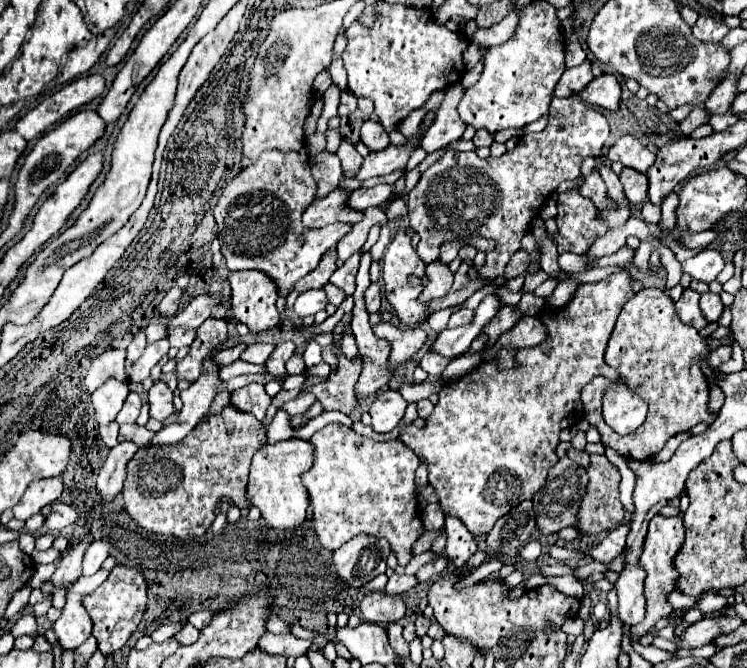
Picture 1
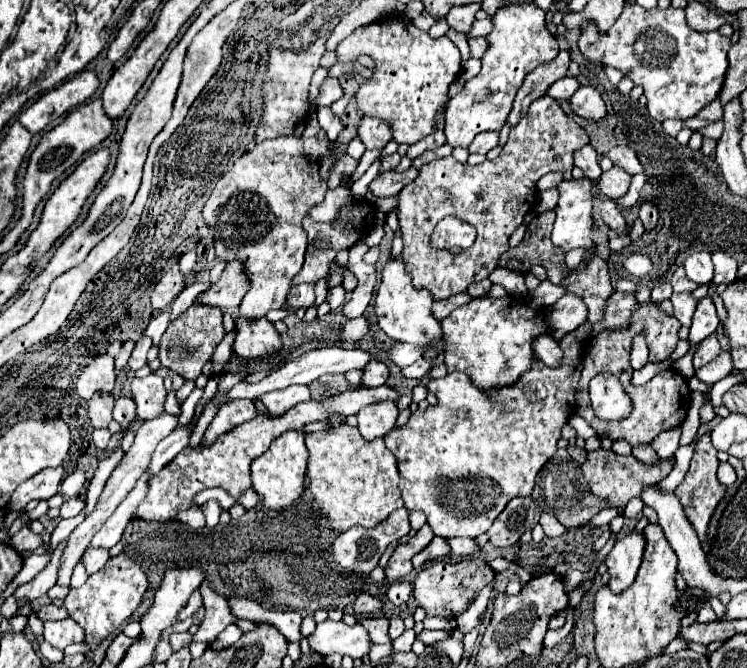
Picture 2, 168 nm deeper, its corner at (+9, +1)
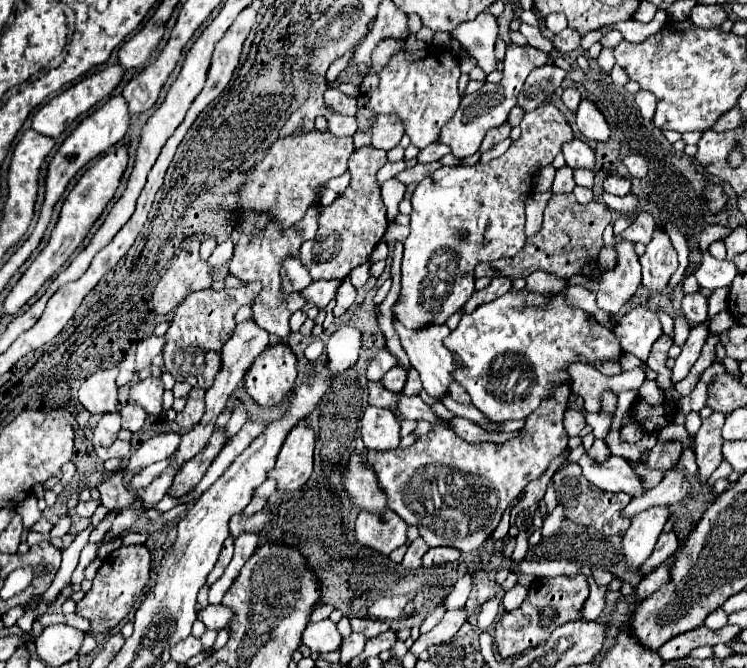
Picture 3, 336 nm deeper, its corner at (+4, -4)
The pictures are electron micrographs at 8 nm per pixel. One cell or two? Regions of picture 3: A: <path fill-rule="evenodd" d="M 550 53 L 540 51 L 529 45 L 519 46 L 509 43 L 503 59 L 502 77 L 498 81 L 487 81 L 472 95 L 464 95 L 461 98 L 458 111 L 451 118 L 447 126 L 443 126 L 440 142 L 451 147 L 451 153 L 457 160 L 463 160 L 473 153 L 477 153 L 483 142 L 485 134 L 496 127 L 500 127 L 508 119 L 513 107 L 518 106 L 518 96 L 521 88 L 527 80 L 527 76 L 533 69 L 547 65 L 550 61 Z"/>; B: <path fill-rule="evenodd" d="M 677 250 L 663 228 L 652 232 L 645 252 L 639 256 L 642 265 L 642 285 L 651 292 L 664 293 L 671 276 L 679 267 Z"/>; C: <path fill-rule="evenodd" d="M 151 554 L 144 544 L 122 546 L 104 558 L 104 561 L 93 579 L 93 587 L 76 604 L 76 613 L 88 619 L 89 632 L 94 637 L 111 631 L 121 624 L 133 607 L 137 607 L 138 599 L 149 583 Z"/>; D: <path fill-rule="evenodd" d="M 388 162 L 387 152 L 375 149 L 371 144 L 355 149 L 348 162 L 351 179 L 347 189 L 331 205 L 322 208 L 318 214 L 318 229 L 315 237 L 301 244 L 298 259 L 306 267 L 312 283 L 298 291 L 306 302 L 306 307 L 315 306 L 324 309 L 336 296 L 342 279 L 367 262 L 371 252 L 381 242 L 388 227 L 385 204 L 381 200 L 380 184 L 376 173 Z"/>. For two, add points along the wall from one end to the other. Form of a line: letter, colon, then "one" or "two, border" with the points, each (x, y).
A: one
B: one
C: one
D: two, border (312, 280), (337, 279), (340, 281)

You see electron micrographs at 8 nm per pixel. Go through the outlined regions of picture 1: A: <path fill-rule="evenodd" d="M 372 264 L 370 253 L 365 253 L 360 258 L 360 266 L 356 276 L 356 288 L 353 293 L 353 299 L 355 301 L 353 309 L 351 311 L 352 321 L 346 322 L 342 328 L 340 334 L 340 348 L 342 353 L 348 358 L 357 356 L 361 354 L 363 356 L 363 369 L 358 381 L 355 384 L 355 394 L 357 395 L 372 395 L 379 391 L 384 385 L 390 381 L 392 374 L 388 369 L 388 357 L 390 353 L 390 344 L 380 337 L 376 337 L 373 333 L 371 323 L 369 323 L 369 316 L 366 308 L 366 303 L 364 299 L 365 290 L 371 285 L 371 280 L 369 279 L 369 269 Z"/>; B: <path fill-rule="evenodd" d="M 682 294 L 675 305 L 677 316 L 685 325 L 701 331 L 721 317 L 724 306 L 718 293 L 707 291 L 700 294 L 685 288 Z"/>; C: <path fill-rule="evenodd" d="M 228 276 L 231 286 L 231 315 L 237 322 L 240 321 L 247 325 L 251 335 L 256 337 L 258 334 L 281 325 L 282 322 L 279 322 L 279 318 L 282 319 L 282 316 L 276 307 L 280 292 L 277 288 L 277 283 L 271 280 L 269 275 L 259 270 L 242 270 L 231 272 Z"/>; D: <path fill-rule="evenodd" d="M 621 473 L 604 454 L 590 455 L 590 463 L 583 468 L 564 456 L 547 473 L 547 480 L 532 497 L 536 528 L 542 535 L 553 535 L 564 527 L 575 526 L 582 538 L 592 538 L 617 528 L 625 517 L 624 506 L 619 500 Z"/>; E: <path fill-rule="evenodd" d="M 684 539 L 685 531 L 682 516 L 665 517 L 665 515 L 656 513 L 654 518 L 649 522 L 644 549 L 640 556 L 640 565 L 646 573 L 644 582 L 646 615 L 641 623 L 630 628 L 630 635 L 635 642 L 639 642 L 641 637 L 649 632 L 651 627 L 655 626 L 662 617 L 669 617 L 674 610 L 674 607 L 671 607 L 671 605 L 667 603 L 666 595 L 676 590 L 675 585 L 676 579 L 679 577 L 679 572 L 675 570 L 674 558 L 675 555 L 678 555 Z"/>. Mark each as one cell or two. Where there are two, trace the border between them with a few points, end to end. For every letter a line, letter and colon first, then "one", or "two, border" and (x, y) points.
A: two, border (350, 322), (350, 329), (359, 353)
B: two, border (700, 294), (699, 308), (703, 318), (708, 323)
C: one
D: two, border (586, 468), (587, 484), (583, 498), (578, 505), (574, 525)
E: one

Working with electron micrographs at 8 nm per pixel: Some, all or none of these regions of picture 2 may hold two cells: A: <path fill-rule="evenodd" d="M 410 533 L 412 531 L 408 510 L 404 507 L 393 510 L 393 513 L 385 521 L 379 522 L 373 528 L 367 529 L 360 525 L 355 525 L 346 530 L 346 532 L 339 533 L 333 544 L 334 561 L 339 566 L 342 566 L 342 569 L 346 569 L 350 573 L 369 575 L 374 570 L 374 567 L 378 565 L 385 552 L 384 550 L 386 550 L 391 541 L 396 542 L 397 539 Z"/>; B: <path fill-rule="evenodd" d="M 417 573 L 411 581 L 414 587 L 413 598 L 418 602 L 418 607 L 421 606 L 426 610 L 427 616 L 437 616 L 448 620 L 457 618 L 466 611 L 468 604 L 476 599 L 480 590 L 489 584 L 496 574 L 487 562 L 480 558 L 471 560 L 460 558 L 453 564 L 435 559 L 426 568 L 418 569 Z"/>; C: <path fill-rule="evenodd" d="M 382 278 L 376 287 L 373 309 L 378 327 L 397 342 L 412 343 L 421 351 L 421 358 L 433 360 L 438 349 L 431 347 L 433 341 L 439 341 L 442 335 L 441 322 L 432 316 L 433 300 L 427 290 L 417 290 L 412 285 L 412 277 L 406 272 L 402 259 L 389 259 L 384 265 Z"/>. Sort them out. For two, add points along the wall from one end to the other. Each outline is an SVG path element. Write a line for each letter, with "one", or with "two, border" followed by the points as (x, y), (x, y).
A: one
B: one
C: one

